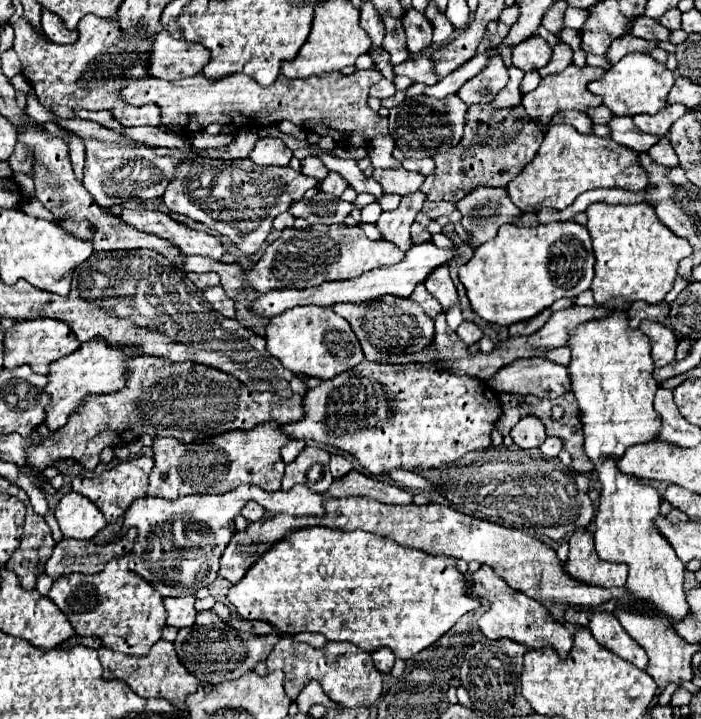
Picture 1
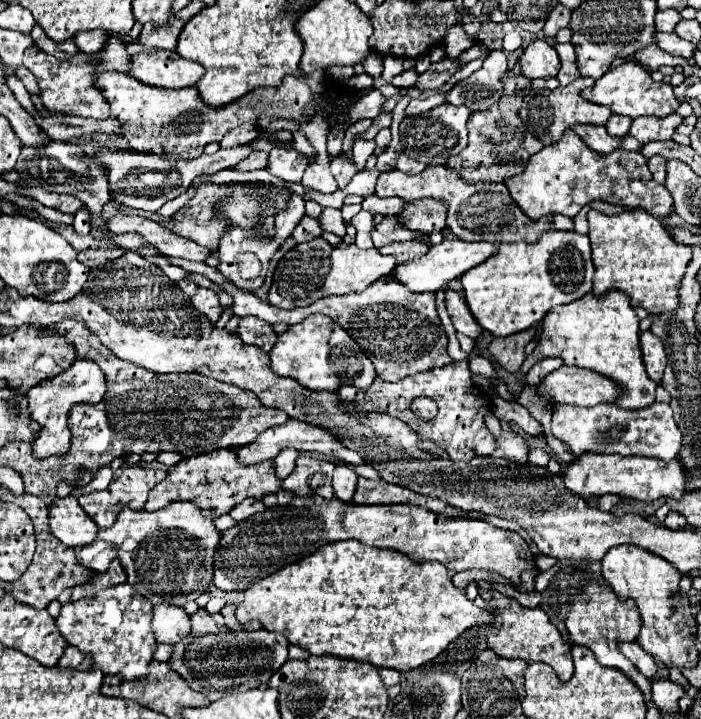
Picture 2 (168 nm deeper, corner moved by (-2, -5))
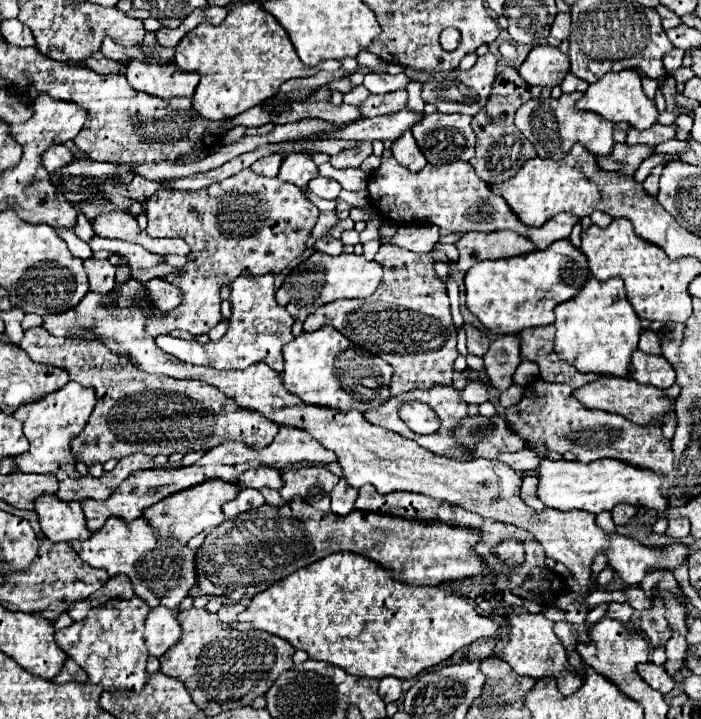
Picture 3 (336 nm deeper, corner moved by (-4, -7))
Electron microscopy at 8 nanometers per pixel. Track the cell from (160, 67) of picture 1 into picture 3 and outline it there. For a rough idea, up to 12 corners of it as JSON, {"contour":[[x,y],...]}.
{"contour":[[175,61],[127,63],[133,89],[163,99],[191,97],[199,73]]}

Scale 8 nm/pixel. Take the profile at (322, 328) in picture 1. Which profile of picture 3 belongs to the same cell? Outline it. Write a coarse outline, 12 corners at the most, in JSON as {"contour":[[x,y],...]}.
{"contour":[[333,327],[285,345],[283,385],[365,413],[393,369]]}

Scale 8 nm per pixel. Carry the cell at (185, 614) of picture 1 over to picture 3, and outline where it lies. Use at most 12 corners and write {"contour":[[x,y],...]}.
{"contour":[[149,611],[145,643],[149,655],[161,657],[181,639],[179,611]]}

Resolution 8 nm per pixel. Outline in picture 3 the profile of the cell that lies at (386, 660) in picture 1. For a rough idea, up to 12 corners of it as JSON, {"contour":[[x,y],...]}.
{"contour":[[385,677],[379,683],[379,695],[385,703],[401,695],[401,679]]}

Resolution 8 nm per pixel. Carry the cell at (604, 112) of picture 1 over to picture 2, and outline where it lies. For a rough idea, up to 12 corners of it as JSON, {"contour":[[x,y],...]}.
{"contour":[[613,115],[605,129],[615,137],[627,135],[629,117]]}

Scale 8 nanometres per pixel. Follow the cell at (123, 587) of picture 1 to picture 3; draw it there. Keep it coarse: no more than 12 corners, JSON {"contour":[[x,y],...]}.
{"contour":[[111,599],[55,631],[105,691],[141,689],[151,609]]}

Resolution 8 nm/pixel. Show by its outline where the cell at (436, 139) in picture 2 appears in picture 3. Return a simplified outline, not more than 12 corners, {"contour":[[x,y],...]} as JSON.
{"contour":[[431,113],[413,137],[429,163],[469,161],[469,115]]}

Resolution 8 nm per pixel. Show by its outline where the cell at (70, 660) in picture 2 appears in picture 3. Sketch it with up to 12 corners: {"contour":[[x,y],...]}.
{"contour":[[67,659],[55,683],[65,681],[87,681],[87,673]]}

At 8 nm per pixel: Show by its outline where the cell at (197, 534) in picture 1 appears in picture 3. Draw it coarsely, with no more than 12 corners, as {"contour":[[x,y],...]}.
{"contour":[[143,517],[71,545],[149,607],[197,585],[195,551]]}

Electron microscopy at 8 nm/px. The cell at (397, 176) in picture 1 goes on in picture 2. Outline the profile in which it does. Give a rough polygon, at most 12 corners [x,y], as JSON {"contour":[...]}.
{"contour":[[447,165],[383,171],[377,197],[439,199],[463,241],[527,241],[531,221],[503,183],[469,183]]}

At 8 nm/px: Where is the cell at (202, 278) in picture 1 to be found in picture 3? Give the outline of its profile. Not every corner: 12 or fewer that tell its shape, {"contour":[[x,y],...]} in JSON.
{"contour":[[151,279],[153,305],[173,311],[183,303],[181,289],[165,279]]}

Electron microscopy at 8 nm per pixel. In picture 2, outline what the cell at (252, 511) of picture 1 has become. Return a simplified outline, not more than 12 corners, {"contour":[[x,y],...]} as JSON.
{"contour":[[241,501],[231,509],[235,521],[247,519],[255,513],[263,513],[263,501]]}

